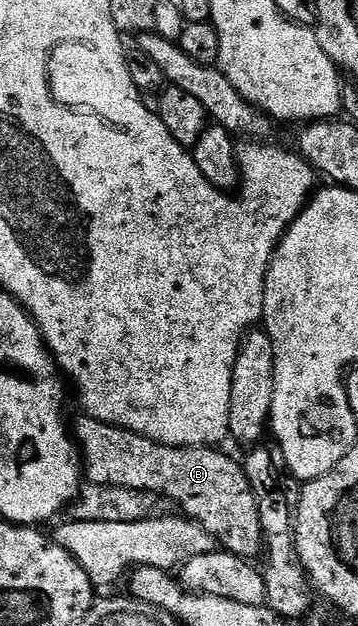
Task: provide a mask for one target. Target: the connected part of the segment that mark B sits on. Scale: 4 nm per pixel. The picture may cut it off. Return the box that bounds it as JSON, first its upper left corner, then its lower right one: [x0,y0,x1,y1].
[73,415,264,559]

